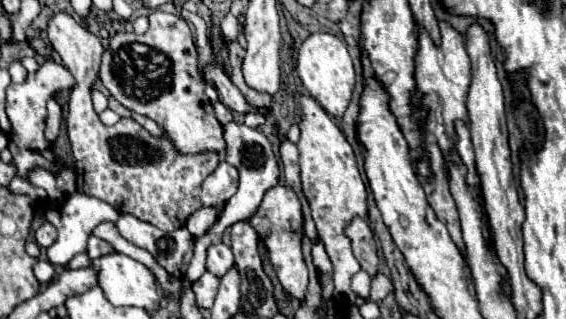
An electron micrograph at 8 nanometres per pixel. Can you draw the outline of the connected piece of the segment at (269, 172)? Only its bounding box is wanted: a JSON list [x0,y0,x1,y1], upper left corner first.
[185,122,279,282]

